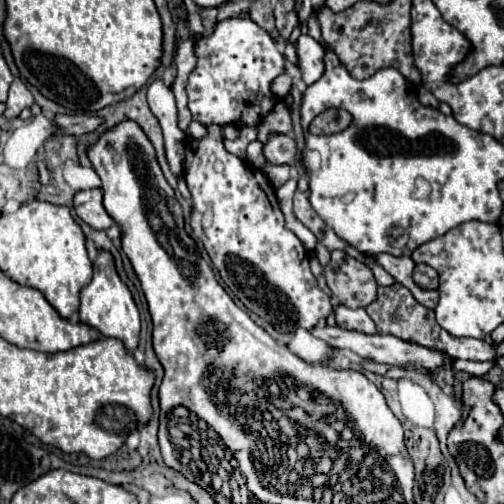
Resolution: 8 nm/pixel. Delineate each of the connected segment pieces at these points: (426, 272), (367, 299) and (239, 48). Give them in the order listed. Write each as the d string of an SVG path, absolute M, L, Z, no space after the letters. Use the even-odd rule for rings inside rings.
M427 267L423 271L417 271L415 273L415 283L423 289L437 289L439 287L439 277L437 277L437 271Z
M331 251L331 261L325 267L325 279L333 295L345 307L367 307L377 299L377 281L371 269L349 257L345 251Z
M251 19L219 21L213 35L197 41L197 67L189 75L187 95L193 119L209 125L259 125L273 109L271 81L285 71L283 55L271 35Z

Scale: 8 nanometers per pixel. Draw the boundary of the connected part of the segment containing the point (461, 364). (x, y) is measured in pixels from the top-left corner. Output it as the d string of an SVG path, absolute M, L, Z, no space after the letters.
M455 361L453 363L453 369L465 371L471 377L483 377L491 367L493 367L493 363L489 363L489 361L485 361L485 363L479 363L479 361Z

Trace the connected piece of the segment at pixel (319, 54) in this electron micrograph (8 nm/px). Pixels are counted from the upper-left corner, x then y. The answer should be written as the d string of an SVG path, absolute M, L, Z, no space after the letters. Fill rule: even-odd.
M299 35L297 43L297 61L299 61L299 71L301 71L301 79L311 85L315 83L321 75L323 75L323 47L319 41L315 41L309 35Z

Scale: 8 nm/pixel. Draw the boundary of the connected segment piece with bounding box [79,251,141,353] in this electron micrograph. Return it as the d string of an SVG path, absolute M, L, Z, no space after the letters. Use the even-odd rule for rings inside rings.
M99 251L97 261L93 263L93 279L89 285L85 285L81 289L79 317L81 317L81 323L97 329L103 337L115 337L115 339L123 341L125 349L129 349L131 353L135 351L135 347L139 343L139 325L141 325L139 311L137 311L137 305L135 305L129 289L119 279L113 257L107 251Z

